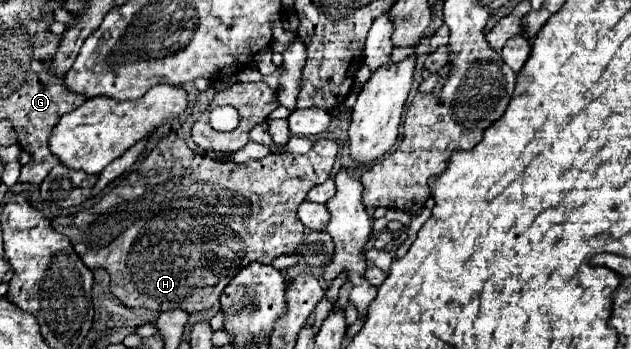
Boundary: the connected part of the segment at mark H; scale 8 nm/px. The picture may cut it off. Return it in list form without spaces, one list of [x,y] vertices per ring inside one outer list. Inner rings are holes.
[[[175,132],[170,133],[162,142],[158,142],[158,146],[154,148],[154,152],[140,164],[138,172],[130,172],[128,176],[120,178],[116,182],[116,186],[100,200],[96,202],[92,208],[80,210],[70,224],[66,226],[66,216],[64,218],[56,218],[52,220],[52,228],[64,236],[70,238],[76,254],[80,256],[80,260],[90,268],[106,268],[110,274],[110,292],[128,308],[148,308],[148,310],[156,310],[156,312],[164,312],[164,310],[174,310],[174,308],[182,308],[186,312],[198,312],[198,310],[206,310],[212,308],[218,300],[220,294],[224,290],[224,286],[228,284],[228,280],[232,280],[232,276],[236,276],[236,272],[240,272],[240,268],[248,266],[250,262],[260,262],[260,264],[270,264],[274,258],[282,256],[282,254],[294,254],[298,250],[298,246],[304,240],[304,224],[300,224],[296,210],[298,206],[304,202],[308,190],[316,184],[322,184],[324,180],[330,178],[334,160],[338,154],[338,146],[334,140],[318,140],[314,142],[312,150],[304,156],[296,156],[290,152],[280,152],[280,154],[268,154],[262,160],[248,160],[244,164],[236,164],[236,162],[224,162],[224,160],[212,160],[208,156],[198,156],[187,146],[186,142],[178,137]]]

